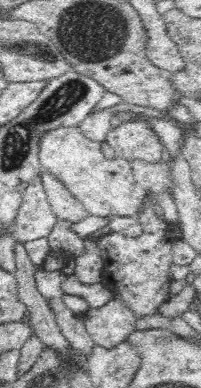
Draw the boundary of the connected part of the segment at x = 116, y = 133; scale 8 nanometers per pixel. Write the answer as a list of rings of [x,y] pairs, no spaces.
[[[124,120],[117,128],[108,131],[105,141],[117,157],[130,162],[144,159],[153,164],[161,159],[163,145],[147,121]]]

